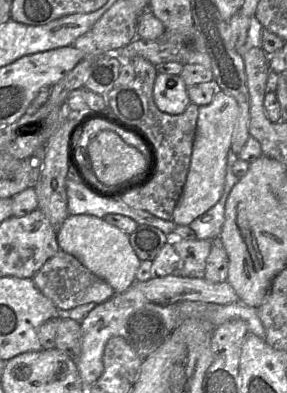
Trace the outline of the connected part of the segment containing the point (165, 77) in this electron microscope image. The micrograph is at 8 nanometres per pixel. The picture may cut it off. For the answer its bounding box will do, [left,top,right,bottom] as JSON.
[153,72,191,115]

